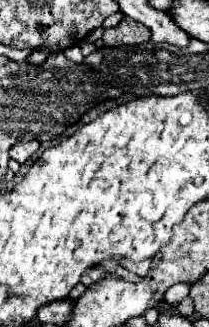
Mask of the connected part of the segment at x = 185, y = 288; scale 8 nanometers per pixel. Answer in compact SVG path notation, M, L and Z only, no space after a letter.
M178 283L173 285L166 291L164 296L167 296L166 302L171 306L177 305L179 301L182 301L189 295L191 286L189 283Z

